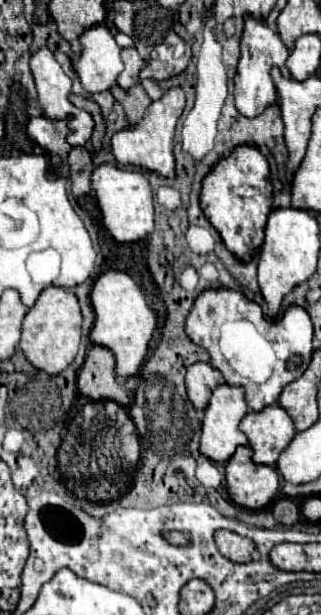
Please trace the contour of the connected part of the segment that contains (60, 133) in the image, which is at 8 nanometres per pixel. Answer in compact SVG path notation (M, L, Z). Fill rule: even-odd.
M45 116L31 118L27 124L27 134L49 154L53 166L59 166L63 160L67 160L67 154L71 150L67 142L69 132L71 130L67 128L65 120L51 120Z

